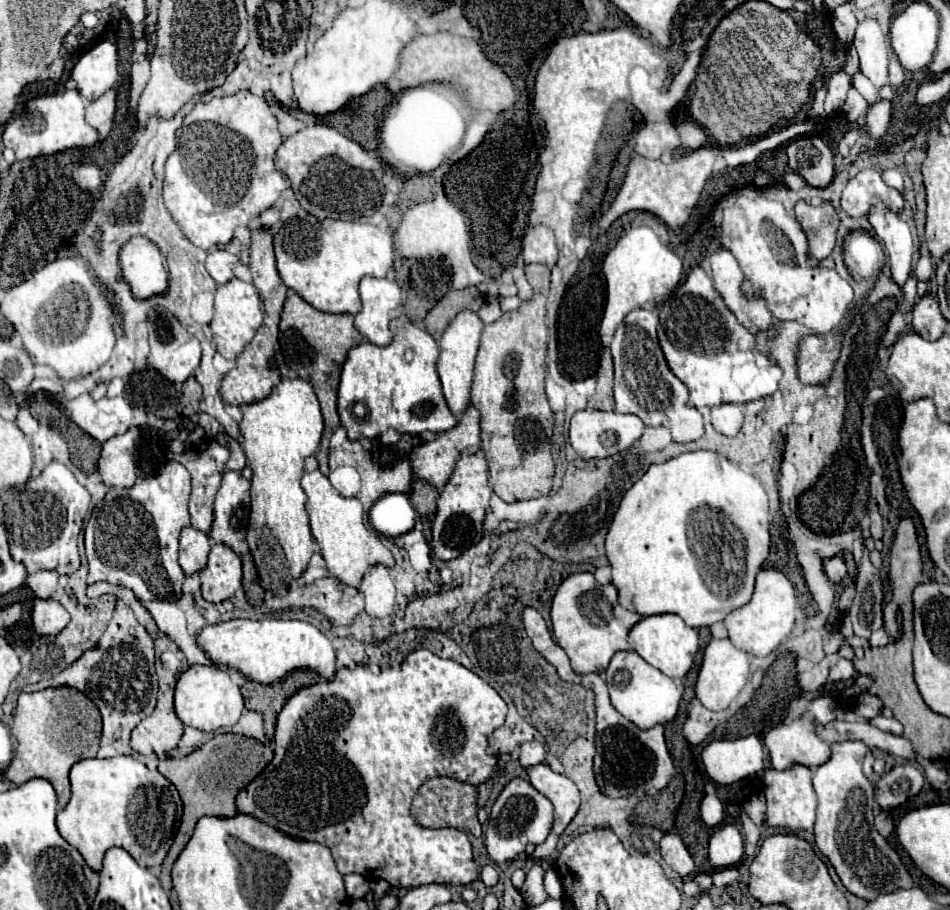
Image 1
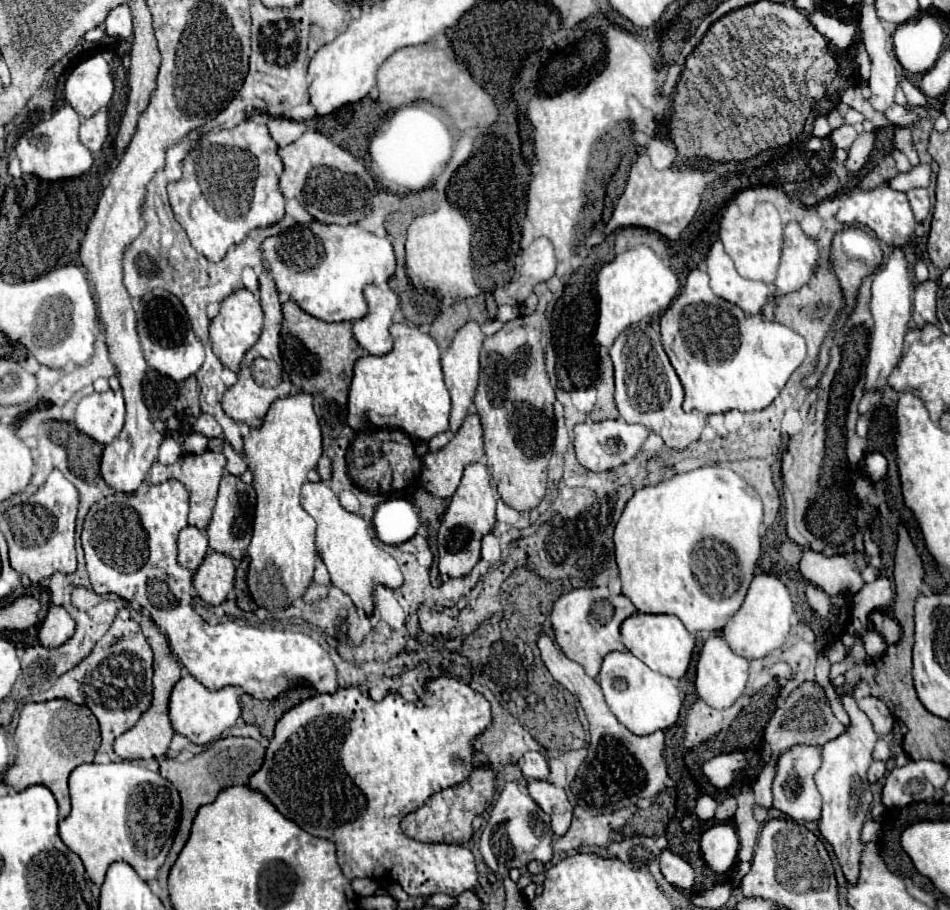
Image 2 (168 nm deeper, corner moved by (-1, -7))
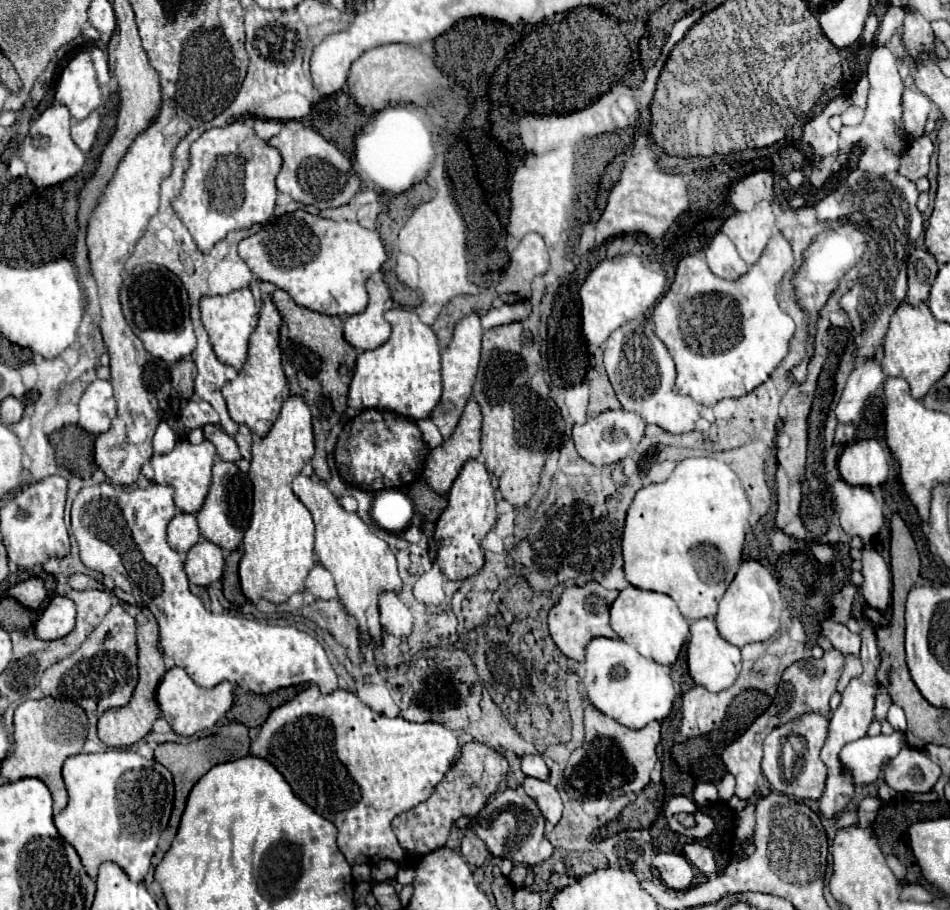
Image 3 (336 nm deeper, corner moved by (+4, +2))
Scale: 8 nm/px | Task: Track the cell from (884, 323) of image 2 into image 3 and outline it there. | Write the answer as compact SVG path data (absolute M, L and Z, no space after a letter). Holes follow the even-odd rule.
M870 357L866 361L860 361L854 371L848 377L846 389L842 393L842 399L836 407L836 415L840 423L858 423L860 411L864 407L864 401L884 383L884 373L880 367L880 361L876 357Z

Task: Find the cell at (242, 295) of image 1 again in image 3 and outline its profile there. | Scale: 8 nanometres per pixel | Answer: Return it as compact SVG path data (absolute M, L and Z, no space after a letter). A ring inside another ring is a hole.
M238 289L228 295L216 295L216 297L202 297L200 301L200 311L202 311L202 323L204 329L208 331L210 345L216 353L216 357L222 363L232 365L234 369L242 369L246 361L246 351L248 351L248 337L258 325L258 307L256 301L250 293L250 289Z

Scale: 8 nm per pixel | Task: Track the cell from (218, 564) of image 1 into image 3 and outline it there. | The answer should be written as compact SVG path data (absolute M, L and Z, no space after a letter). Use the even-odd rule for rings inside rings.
M200 539L188 551L188 559L186 559L184 569L186 569L190 583L210 587L212 583L222 579L222 571L224 571L222 549L206 539Z

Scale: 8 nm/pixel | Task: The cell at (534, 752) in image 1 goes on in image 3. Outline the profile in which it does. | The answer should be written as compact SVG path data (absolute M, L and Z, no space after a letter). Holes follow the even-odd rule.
M536 753L536 755L524 755L522 757L522 771L528 777L536 777L536 779L542 779L542 781L546 781L548 773L550 773L540 753Z

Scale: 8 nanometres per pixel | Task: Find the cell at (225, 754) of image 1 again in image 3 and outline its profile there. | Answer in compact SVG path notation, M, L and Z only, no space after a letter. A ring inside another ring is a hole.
M230 723L230 725L224 725L218 729L218 733L214 735L208 735L208 737L200 737L196 741L190 741L190 743L162 743L156 747L154 751L154 757L158 763L162 763L174 777L174 787L176 787L176 795L174 795L174 811L172 811L172 817L170 817L170 823L168 827L164 829L162 837L160 837L160 843L158 843L158 851L156 851L156 859L160 861L164 857L164 853L170 849L170 843L172 839L176 837L178 833L178 827L180 827L180 817L184 813L184 807L186 807L186 799L192 791L192 787L198 783L198 779L202 775L206 775L214 765L220 765L220 763L228 763L228 761L236 761L240 757L246 757L250 755L250 737L248 737L248 727L244 723Z

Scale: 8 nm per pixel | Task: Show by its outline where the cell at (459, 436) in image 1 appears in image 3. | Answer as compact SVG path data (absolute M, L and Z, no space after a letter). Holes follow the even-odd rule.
M470 399L466 403L466 409L454 429L454 433L442 443L438 445L436 449L432 449L424 461L424 471L422 471L422 477L424 481L428 483L430 489L434 489L438 495L446 495L454 483L454 479L458 477L462 465L468 461L468 459L476 459L480 455L480 427L482 427L482 413L480 413L480 407L474 399Z

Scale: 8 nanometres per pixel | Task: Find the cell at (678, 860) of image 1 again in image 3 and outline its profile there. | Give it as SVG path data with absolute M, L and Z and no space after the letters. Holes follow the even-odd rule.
M658 853L654 857L654 867L660 871L660 879L676 891L688 889L692 883L692 867L690 863L676 853Z

